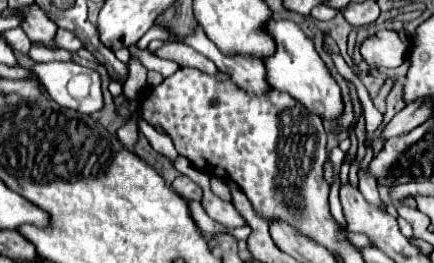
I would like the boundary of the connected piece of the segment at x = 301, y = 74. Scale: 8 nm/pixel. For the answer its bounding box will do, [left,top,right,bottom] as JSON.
[263,20,343,120]

